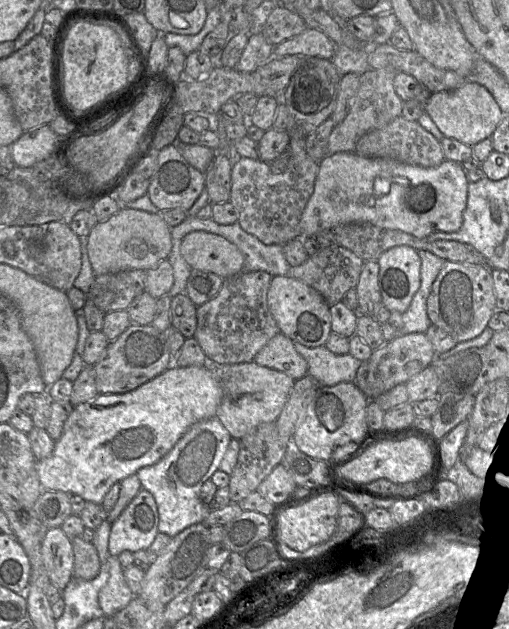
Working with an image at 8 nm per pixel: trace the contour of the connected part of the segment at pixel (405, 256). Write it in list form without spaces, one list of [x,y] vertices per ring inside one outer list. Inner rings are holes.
[[[400,245],[379,258],[379,287],[384,306],[401,314],[409,308],[421,283],[421,259],[417,250]]]

